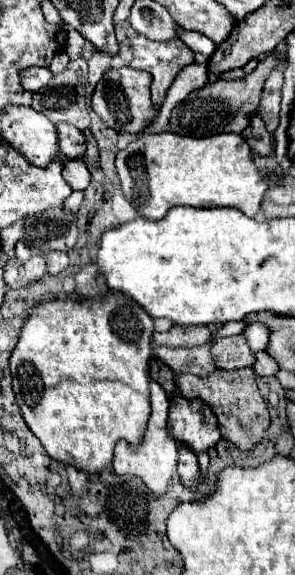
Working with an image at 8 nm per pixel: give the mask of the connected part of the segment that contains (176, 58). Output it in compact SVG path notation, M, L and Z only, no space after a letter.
M123 21L121 27L133 49L133 59L129 67L145 69L153 75L151 99L155 105L161 105L175 75L185 65L191 65L195 61L195 53L181 39L151 41L145 35L137 33L129 21Z

